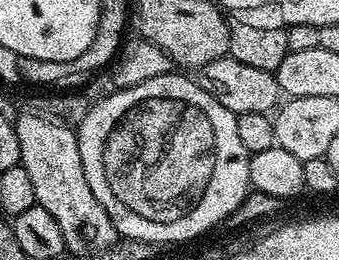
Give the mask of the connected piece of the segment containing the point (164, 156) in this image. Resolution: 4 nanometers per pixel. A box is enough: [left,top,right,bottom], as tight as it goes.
[77,73,252,243]

